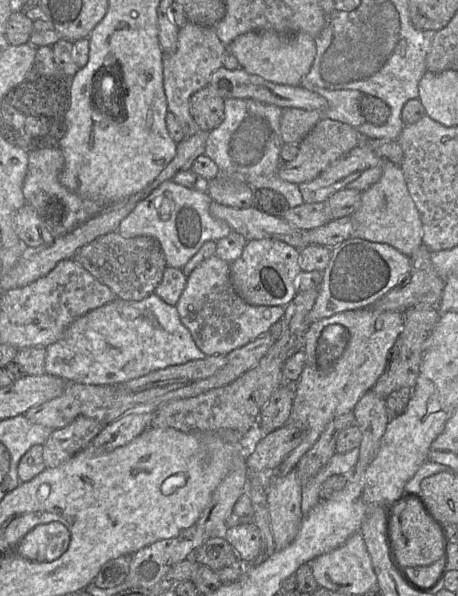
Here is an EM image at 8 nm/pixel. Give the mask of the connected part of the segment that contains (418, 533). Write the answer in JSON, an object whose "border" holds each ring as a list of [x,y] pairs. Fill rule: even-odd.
{"border":[[[408,496],[397,504],[391,523],[391,537],[397,560],[404,568],[426,567],[442,557],[440,532],[416,497]]]}

